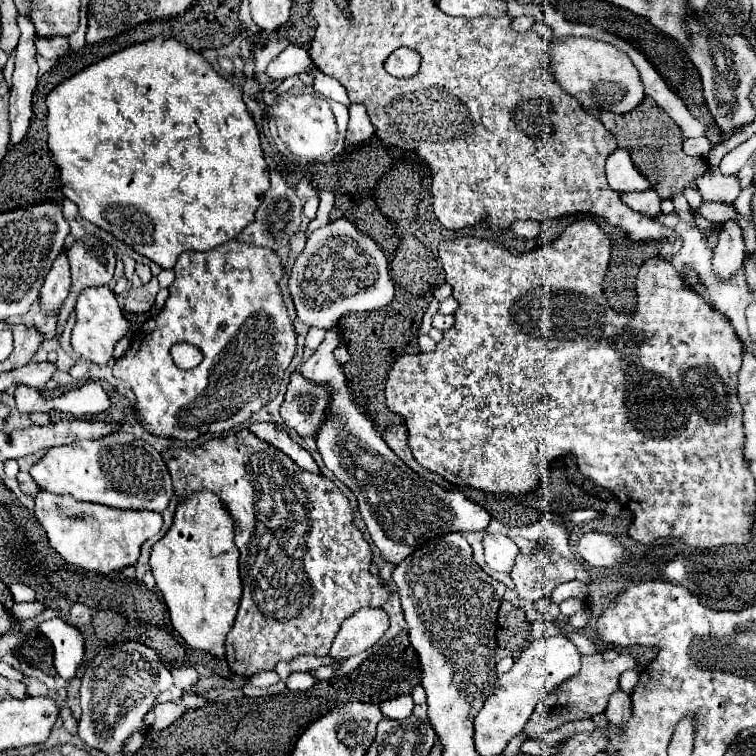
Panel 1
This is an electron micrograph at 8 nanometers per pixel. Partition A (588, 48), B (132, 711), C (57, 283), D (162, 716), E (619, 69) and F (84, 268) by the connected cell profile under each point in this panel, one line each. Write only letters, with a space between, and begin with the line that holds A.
A E
B
C
D
F

